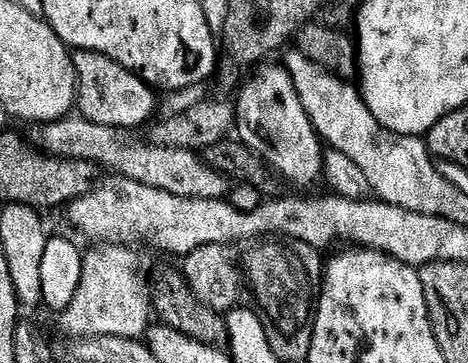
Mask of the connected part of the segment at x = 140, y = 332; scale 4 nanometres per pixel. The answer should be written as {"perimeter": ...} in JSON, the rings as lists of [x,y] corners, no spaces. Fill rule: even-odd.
{"perimeter":[[[111,243],[97,246],[84,253],[82,279],[70,307],[59,314],[60,325],[72,339],[98,335],[143,338],[150,327],[148,316],[151,318],[154,313],[150,277],[144,274],[148,265],[139,248]]]}

